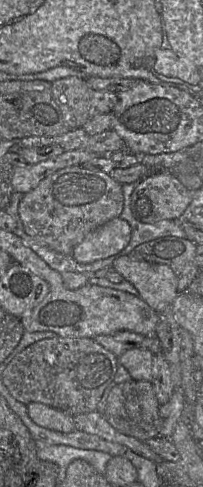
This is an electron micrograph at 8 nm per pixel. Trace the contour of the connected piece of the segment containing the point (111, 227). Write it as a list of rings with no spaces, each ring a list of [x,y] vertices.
[[[116,217],[88,234],[73,250],[73,258],[82,264],[92,263],[118,254],[131,239],[131,227]]]

